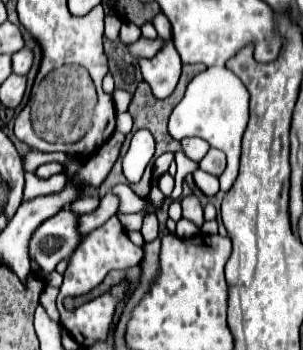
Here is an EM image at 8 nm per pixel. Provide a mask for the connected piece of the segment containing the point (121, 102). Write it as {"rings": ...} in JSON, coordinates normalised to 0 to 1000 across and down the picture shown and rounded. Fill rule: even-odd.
{"rings":[[[380,254],[380,266],[373,266],[373,289],[380,289],[380,311],[386,311],[393,323],[406,323],[406,317],[426,311],[426,300],[432,300],[432,289],[439,289],[439,271],[419,266],[419,260],[393,260],[393,254]]]}

